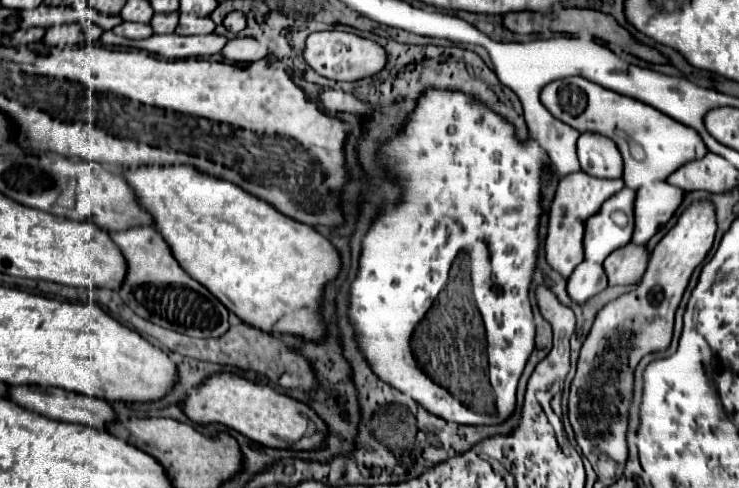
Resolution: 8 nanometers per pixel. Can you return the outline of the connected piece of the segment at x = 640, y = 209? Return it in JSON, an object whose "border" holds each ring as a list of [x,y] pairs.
{"border":[[[667,181],[643,185],[635,199],[635,233],[631,241],[645,245],[657,233],[661,223],[667,223],[675,215],[683,197],[685,191]]]}

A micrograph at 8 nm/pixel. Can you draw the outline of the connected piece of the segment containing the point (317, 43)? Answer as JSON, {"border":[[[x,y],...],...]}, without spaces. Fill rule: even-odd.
{"border":[[[321,31],[311,33],[307,39],[305,61],[323,77],[335,81],[359,81],[379,73],[387,65],[387,51],[373,39],[359,37],[355,33],[341,33],[341,31]]]}

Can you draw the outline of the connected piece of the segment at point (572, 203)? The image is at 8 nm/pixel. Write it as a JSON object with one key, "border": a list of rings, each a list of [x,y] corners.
{"border":[[[583,171],[565,175],[559,181],[555,199],[551,203],[551,219],[549,219],[549,235],[545,241],[545,251],[547,251],[547,263],[563,273],[563,277],[569,277],[573,269],[583,261],[583,225],[585,221],[599,211],[603,201],[607,201],[611,195],[623,189],[621,179],[599,179],[591,177]]]}

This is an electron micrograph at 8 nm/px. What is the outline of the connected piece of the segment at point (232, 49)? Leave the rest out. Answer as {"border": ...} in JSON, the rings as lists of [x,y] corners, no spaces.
{"border":[[[237,37],[237,39],[231,39],[223,51],[227,61],[231,63],[251,63],[251,61],[257,61],[257,59],[263,59],[267,55],[267,47],[261,45],[257,39],[253,37]]]}

